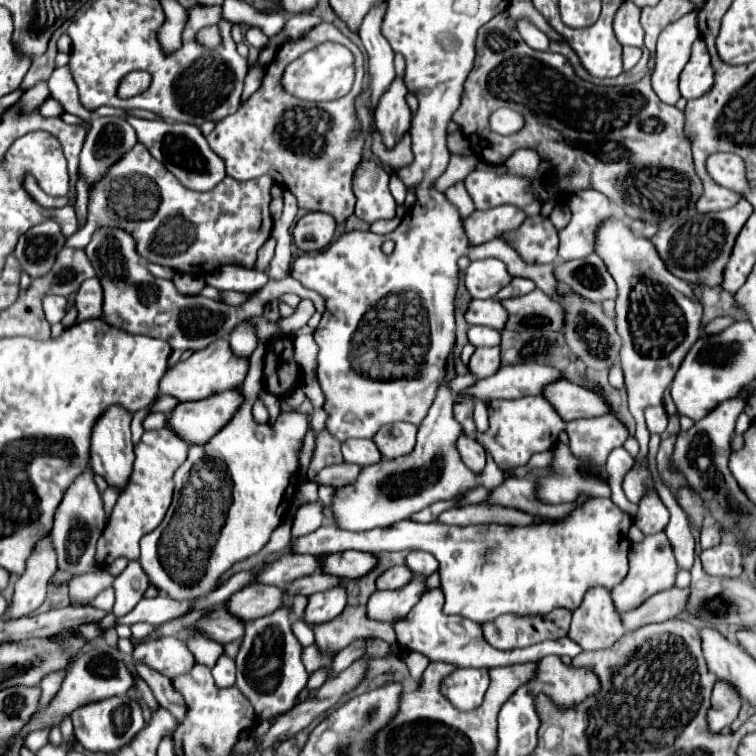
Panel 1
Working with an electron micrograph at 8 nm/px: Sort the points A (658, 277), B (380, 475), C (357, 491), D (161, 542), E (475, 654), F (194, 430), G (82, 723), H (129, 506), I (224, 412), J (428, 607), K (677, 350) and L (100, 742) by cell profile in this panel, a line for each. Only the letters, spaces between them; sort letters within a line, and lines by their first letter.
A K
B C
D
E J
F I
G L
H

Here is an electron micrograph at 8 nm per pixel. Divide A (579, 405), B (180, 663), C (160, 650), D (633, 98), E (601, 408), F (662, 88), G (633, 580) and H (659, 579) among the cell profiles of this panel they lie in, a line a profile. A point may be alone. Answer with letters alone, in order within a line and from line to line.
A E
B C
D
F
G H

